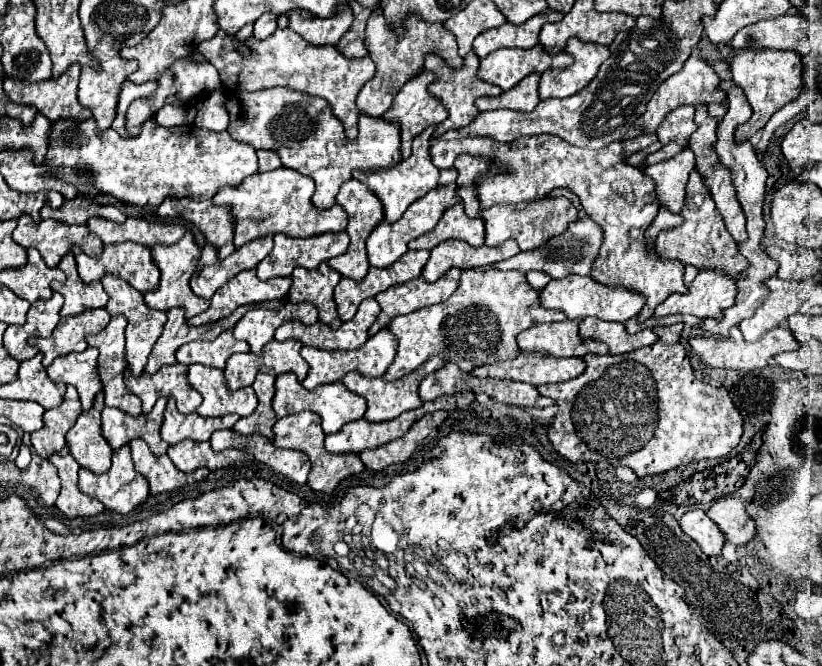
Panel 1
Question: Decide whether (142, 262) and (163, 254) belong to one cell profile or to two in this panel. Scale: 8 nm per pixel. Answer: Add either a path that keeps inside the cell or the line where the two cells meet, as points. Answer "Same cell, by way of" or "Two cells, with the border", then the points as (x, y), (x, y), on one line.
Two cells, with the border (144, 294), (158, 289), (158, 283), (161, 275), (161, 273), (159, 272), (159, 267), (155, 264), (154, 258), (152, 257), (151, 248)

